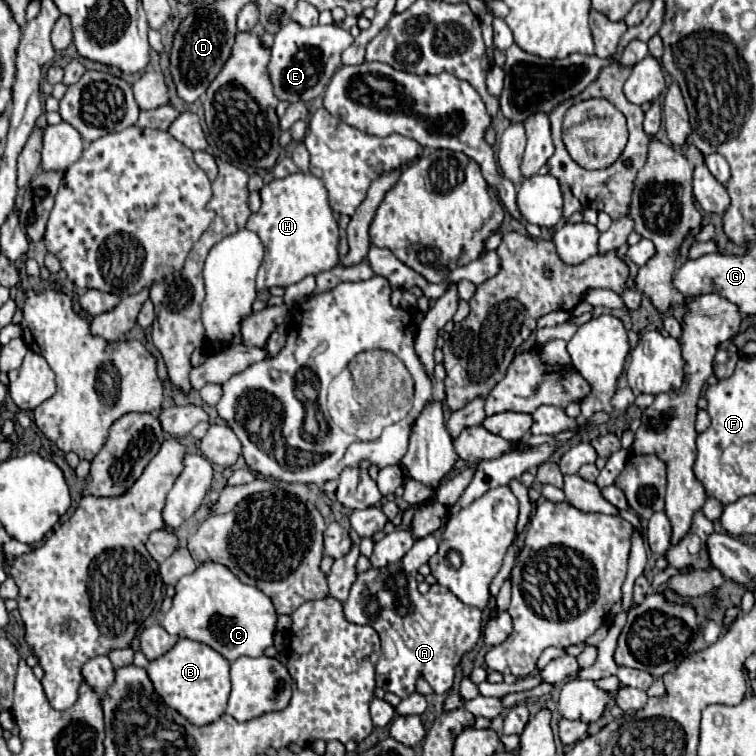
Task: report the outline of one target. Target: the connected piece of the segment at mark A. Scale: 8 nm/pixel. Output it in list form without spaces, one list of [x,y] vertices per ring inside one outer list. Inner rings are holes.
[[[442,528],[434,530],[432,534],[424,538],[418,538],[414,546],[408,550],[408,554],[402,560],[390,564],[386,572],[384,568],[378,568],[378,570],[370,568],[368,572],[358,574],[356,582],[350,588],[350,596],[344,602],[346,620],[354,624],[372,626],[382,640],[382,654],[376,664],[376,686],[382,688],[384,692],[394,692],[400,698],[408,698],[410,694],[414,694],[414,684],[418,676],[424,676],[436,694],[446,694],[454,682],[454,668],[462,662],[464,654],[476,646],[478,638],[482,636],[482,612],[478,608],[462,604],[448,590],[430,590],[428,594],[418,592],[418,582],[416,582],[418,568],[426,564],[430,556],[436,554],[440,532]]]

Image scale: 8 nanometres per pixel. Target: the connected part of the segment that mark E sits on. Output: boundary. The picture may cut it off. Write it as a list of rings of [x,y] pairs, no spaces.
[[[288,22],[274,38],[274,46],[270,50],[268,74],[278,100],[284,102],[310,102],[322,94],[328,86],[332,74],[338,70],[340,54],[352,44],[352,36],[348,30],[342,30],[334,24],[330,26],[310,26],[302,28],[296,22]]]

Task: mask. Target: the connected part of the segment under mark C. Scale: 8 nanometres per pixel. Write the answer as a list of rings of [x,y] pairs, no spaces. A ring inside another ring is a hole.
[[[206,562],[198,566],[198,572],[184,576],[176,584],[172,608],[162,616],[160,624],[168,634],[202,642],[220,652],[228,662],[234,662],[240,656],[262,656],[272,646],[276,610],[264,592],[242,584],[226,566]]]

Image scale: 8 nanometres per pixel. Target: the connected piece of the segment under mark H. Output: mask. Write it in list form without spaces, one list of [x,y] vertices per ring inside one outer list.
[[[296,172],[282,180],[272,180],[260,190],[262,206],[250,214],[246,228],[256,232],[266,248],[256,288],[290,286],[300,282],[308,274],[320,274],[340,264],[338,256],[338,224],[328,204],[328,192],[324,182],[312,174]]]

